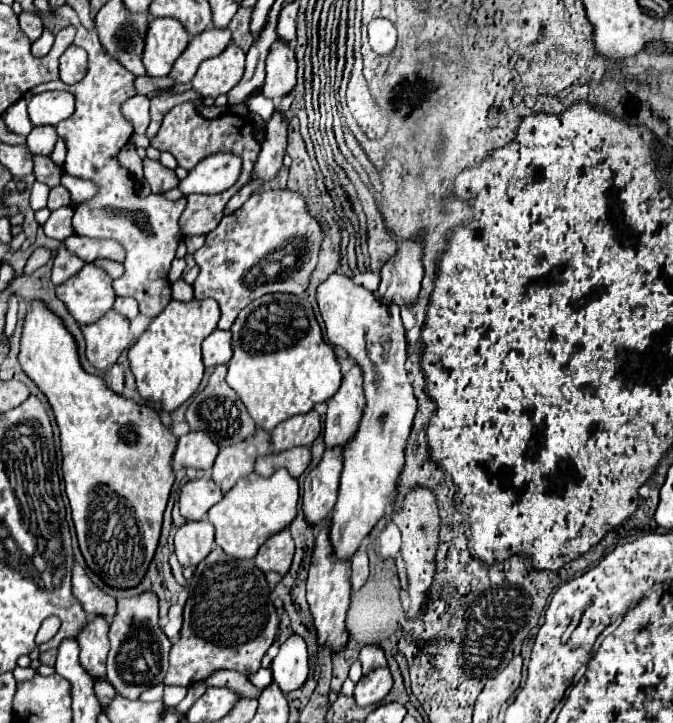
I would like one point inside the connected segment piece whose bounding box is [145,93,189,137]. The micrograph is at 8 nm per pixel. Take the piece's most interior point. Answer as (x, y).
(163, 102)

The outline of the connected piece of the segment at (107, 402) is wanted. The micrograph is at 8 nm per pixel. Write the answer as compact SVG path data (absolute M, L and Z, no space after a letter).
M41 299L31 301L29 311L25 313L19 363L25 375L43 391L53 409L61 437L65 493L69 497L79 547L87 565L111 587L127 589L137 585L157 549L163 511L175 481L171 457L177 437L171 433L171 427L163 425L159 411L115 393L105 385L103 377L89 375L81 367L75 337L69 333L63 319Z

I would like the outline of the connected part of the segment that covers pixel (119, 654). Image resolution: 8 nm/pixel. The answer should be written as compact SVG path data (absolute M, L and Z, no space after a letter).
M153 591L117 599L117 613L109 629L111 651L107 657L107 679L123 697L137 699L145 689L163 683L163 677L169 667L167 657L171 651L171 641L157 623L159 599Z

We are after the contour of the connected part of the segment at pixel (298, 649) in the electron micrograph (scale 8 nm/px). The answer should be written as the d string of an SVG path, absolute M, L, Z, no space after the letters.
M291 635L279 649L277 657L271 663L273 681L281 687L283 693L299 689L307 675L309 675L309 663L307 663L307 645L303 637Z

